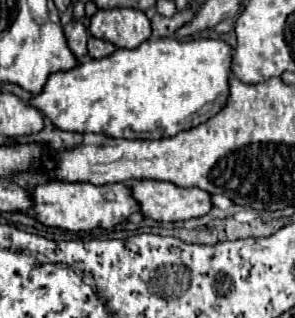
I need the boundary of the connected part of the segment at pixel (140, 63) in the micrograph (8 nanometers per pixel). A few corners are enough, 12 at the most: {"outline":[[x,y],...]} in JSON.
{"outline":[[147,40],[55,72],[55,128],[175,136],[227,100],[223,40]]}

